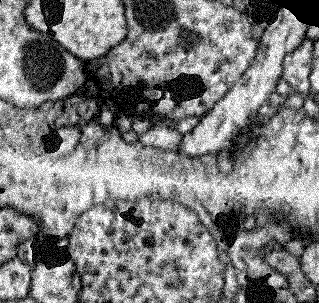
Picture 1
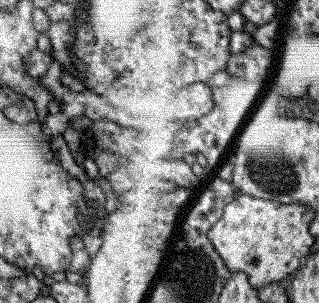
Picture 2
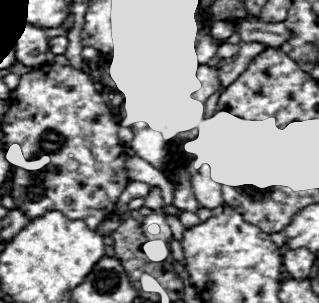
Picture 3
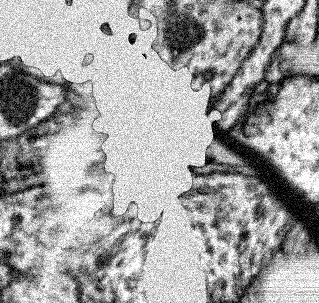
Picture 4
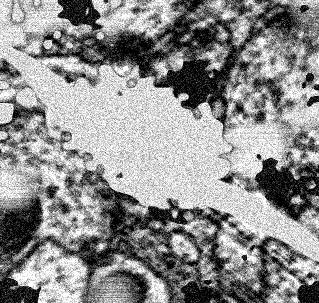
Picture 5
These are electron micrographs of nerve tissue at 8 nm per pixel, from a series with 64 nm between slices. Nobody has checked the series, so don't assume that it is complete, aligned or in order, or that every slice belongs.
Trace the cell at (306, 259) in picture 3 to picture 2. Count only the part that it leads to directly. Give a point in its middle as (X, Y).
(258, 11)

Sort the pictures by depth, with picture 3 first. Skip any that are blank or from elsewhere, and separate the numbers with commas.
3, 4, 1, 5, 2

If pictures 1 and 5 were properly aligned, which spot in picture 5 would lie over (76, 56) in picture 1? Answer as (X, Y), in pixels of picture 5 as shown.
(91, 276)

